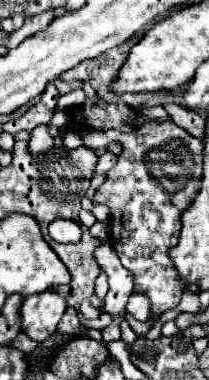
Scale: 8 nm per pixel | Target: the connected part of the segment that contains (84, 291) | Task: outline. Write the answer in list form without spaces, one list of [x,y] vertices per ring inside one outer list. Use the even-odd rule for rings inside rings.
[[[41,227],[41,233],[71,273],[71,289],[59,289],[59,293],[65,297],[69,307],[79,307],[85,299],[91,299],[95,295],[95,279],[101,273],[101,267],[95,261],[93,253],[101,245],[101,241],[93,239],[87,227],[83,227],[83,237],[75,245],[53,241],[47,233],[47,227]]]

